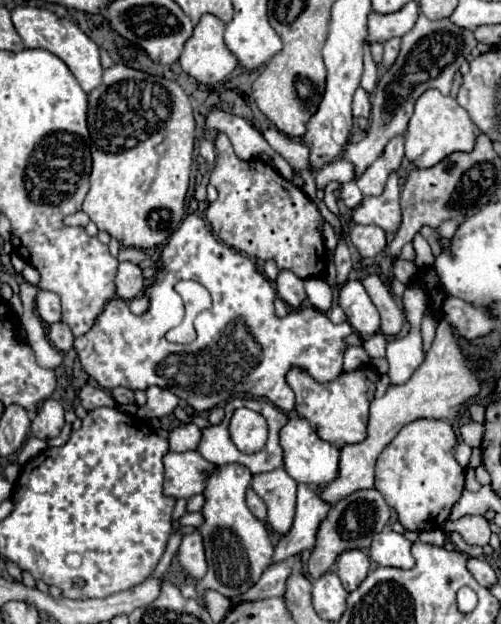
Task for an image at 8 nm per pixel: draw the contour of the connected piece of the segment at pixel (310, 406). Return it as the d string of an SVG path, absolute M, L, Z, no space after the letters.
M371 366L359 368L355 372L343 372L337 380L333 380L329 384L319 384L307 372L297 370L297 368L287 374L287 384L293 388L293 392L297 396L295 410L299 412L299 416L309 420L309 424L315 428L315 432L323 440L335 444L337 448L365 440L367 414L369 414L369 404L375 396L377 380L379 380L379 374Z

